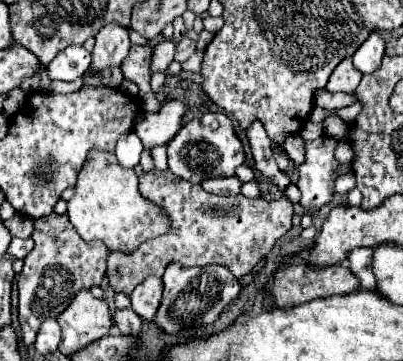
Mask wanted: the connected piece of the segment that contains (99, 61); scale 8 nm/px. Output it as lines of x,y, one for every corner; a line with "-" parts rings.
107,23
97,33
97,43
93,49
93,69
101,71
105,67
121,65
121,61
129,54
131,41
129,29
119,23

